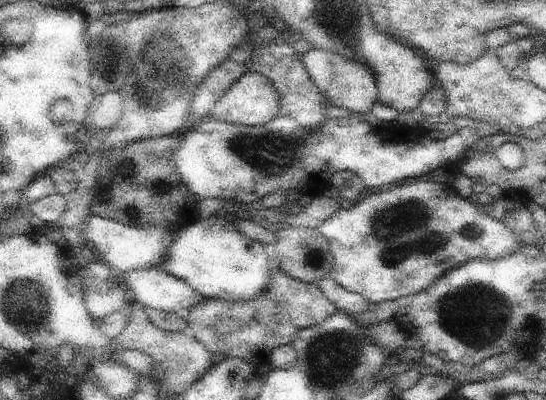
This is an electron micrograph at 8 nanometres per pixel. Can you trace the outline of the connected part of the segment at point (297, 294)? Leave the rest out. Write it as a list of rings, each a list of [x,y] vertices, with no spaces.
[[[270,251],[270,255],[273,259],[273,266],[271,267],[271,275],[270,275],[270,285],[266,287],[266,290],[257,297],[254,297],[250,300],[245,300],[242,302],[232,302],[231,300],[224,299],[215,299],[215,298],[205,298],[203,297],[202,302],[198,303],[198,306],[195,309],[191,310],[188,318],[186,319],[186,323],[188,325],[188,330],[191,332],[195,339],[199,340],[199,343],[202,343],[207,351],[210,351],[211,354],[219,354],[225,358],[241,358],[242,360],[248,361],[251,365],[256,369],[261,365],[264,361],[269,361],[270,353],[280,345],[290,344],[293,339],[295,339],[295,335],[298,334],[299,330],[305,329],[306,327],[311,327],[314,325],[319,325],[323,323],[328,317],[331,317],[337,311],[337,307],[325,297],[325,294],[321,291],[321,288],[313,283],[307,283],[295,278],[292,278],[290,275],[287,275],[284,271],[281,271],[279,267],[276,266],[276,260]]]

